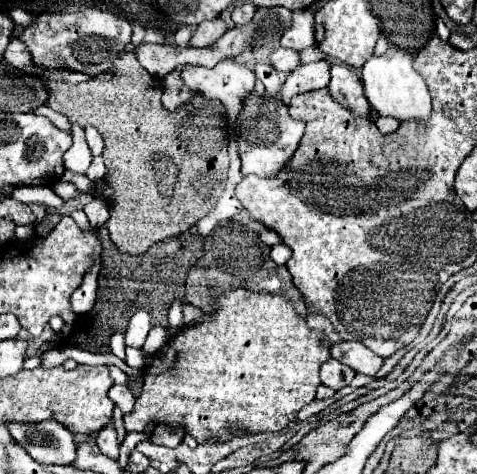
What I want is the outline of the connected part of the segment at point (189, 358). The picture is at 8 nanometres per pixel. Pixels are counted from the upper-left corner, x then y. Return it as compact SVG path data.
M235 289L229 295L217 297L215 303L215 315L205 315L199 325L183 327L183 331L167 343L165 353L151 359L135 409L123 417L127 433L145 431L151 421L155 421L155 425L167 423L173 429L183 429L191 433L199 445L203 445L211 433L219 435L219 441L229 441L239 433L277 433L295 421L303 405L315 399L315 391L321 385L319 367L331 357L329 341L323 333L313 333L285 297Z

